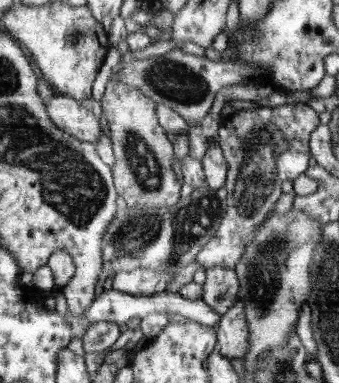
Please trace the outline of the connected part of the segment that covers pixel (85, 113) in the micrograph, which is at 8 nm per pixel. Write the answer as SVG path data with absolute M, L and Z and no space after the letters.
M54 95L46 105L53 122L66 130L66 133L90 143L100 139L100 122L89 105L62 95Z

